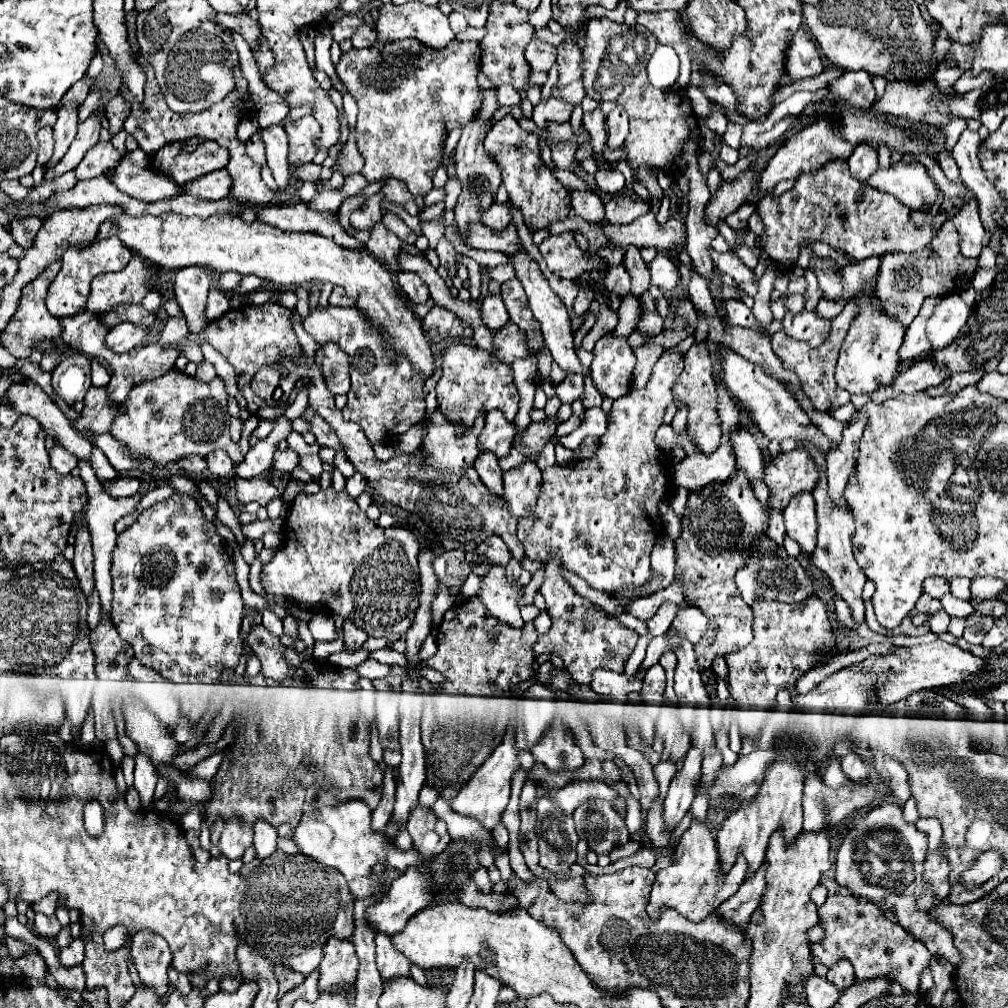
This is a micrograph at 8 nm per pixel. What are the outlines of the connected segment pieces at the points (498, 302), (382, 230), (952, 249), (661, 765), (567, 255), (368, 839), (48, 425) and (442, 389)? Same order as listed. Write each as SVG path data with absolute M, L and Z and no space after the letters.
M487 296L483 298L481 304L481 312L483 312L483 322L491 328L491 330L501 330L501 326L505 326L509 322L509 314L505 310L505 304L499 296Z
M377 222L375 226L371 226L367 250L373 252L375 258L385 260L385 264L387 264L393 272L399 272L397 254L399 254L399 250L401 250L401 240L399 240L393 232L389 232L383 222Z
M945 222L941 230L933 236L931 244L925 250L903 254L903 252L889 252L881 256L881 266L877 272L879 284L877 284L877 298L883 302L883 306L893 314L899 316L901 322L907 326L917 316L921 304L925 298L941 294L953 294L961 292L969 282L973 272L977 270L975 258L965 258L959 250L959 236L953 226L953 222Z
M660 761L653 767L653 771L659 784L659 798L661 798L664 803L669 789L669 784L677 772L676 765L670 761Z
M563 232L559 236L549 236L539 244L539 250L553 274L559 278L577 280L583 272L593 268L603 268L599 264L599 258L587 260L585 252L575 244L571 232Z
M349 800L339 806L319 808L319 810L307 808L291 840L301 848L305 856L339 870L345 876L355 900L365 900L375 894L373 880L371 880L375 862L385 862L385 866L389 866L385 868L385 874L383 874L385 882L391 882L395 876L405 874L409 866L417 866L425 862L425 858L421 858L421 854L417 854L415 848L407 852L399 850L395 844L385 840L383 832L375 832L371 828L371 810L361 800Z
M25 378L25 382L11 384L7 394L9 394L9 400L13 402L13 406L19 414L33 416L41 424L41 428L47 432L47 436L51 436L57 444L65 446L79 460L91 462L93 444L85 436L77 434L71 420L41 390L41 386L37 382Z
M459 338L447 342L441 360L443 372L437 382L437 402L447 420L473 424L481 412L489 412L493 408L501 410L507 420L515 418L519 410L519 394L513 384L513 370L509 364L503 364L493 354L479 350L477 346L469 346Z

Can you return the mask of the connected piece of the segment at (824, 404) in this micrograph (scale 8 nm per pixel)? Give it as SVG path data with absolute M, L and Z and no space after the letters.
M849 302L849 304L843 308L843 312L831 320L829 338L827 338L821 346L817 346L817 348L811 348L807 342L793 340L793 338L789 338L785 332L775 332L775 334L771 334L771 344L773 344L775 356L781 360L783 368L787 368L787 370L791 370L791 372L797 374L797 378L799 378L799 382L801 382L801 388L803 388L805 394L811 398L811 402L813 402L813 406L815 406L817 410L833 412L833 410L837 410L839 406L843 406L843 404L849 402L849 396L851 396L851 394L845 392L845 390L841 390L841 388L837 386L833 374L835 374L835 364L837 364L837 356L839 356L841 342L843 342L843 338L845 338L845 334L847 334L847 328L849 328L849 324L851 324L851 320L853 320L855 314L857 314L855 304Z

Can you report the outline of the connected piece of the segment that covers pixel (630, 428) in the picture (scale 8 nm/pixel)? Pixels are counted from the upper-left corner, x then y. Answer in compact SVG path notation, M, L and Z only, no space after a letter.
M665 352L653 366L653 372L649 376L649 382L643 390L631 390L629 394L625 394L625 398L617 398L613 402L613 408L609 412L609 426L607 426L607 432L599 438L599 448L597 452L591 456L591 458L583 458L575 464L555 464L551 468L547 468L543 472L543 484L541 484L541 494L533 506L533 510L529 514L525 514L525 518L519 520L519 526L517 526L517 538L519 542L523 544L523 550L525 550L525 556L529 560L541 560L541 562L549 562L549 558L559 558L561 564L565 568L569 568L571 572L575 572L577 576L581 576L591 588L595 590L603 590L603 592L609 592L609 594L621 594L623 598L637 598L637 596L643 596L645 594L645 586L655 578L655 572L651 568L651 550L653 550L653 544L657 542L659 536L663 536L663 520L661 520L661 512L659 512L659 504L669 500L669 496L673 494L673 460L661 450L657 448L657 444L653 442L655 438L655 432L659 430L659 426L663 424L663 414L667 410L667 406L673 404L673 382L677 380L681 372L681 356L675 354L675 352Z

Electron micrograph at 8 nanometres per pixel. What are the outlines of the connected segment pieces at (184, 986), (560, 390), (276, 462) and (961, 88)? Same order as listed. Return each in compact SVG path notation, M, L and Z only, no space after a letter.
M173 966L169 968L169 982L181 992L181 994L187 994L191 990L191 982L189 982L189 976L187 974L181 974L177 972Z
M581 374L567 376L561 384L555 386L555 390L557 390L557 396L561 398L563 404L565 402L571 404L573 400L579 400L581 394L583 394L583 378L581 378Z
M291 448L277 450L273 456L273 468L279 472L291 472L297 464L299 464L299 456Z
M967 70L958 80L954 83L950 94L966 94L967 92L980 88L994 78L994 74L988 71L982 71L977 77L972 75L972 70Z

